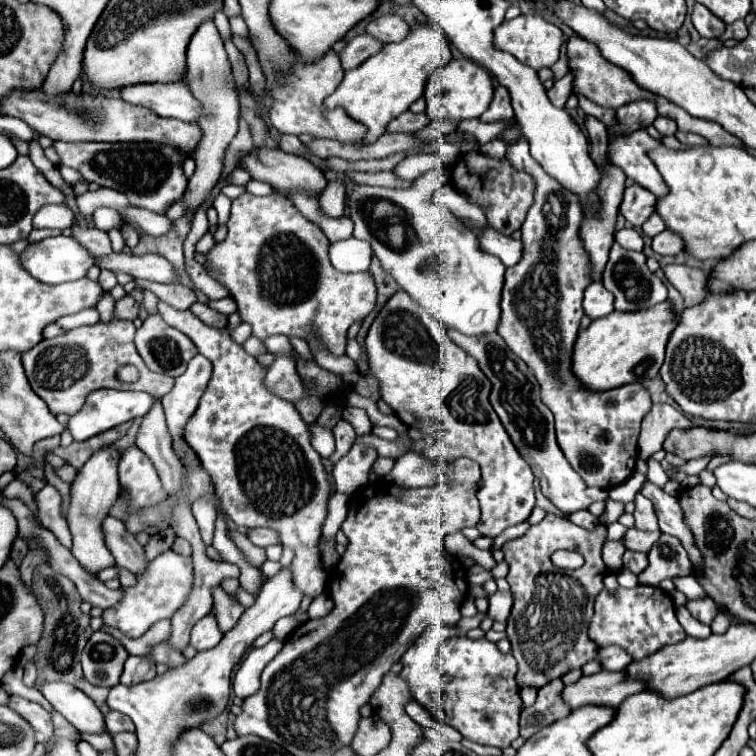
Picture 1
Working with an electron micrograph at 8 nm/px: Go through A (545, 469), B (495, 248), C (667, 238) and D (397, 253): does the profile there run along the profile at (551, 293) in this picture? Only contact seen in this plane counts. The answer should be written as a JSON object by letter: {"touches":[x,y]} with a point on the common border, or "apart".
{"A":{"touches":[551,412]},"B":{"touches":[520,256]},"C":"apart","D":{"touches":[500,300]}}

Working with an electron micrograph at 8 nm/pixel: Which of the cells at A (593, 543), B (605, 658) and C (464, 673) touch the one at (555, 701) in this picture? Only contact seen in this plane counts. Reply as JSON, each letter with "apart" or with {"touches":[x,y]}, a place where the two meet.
{"A":{"touches":[549,682]},"B":"apart","C":{"touches":[518,721]}}

